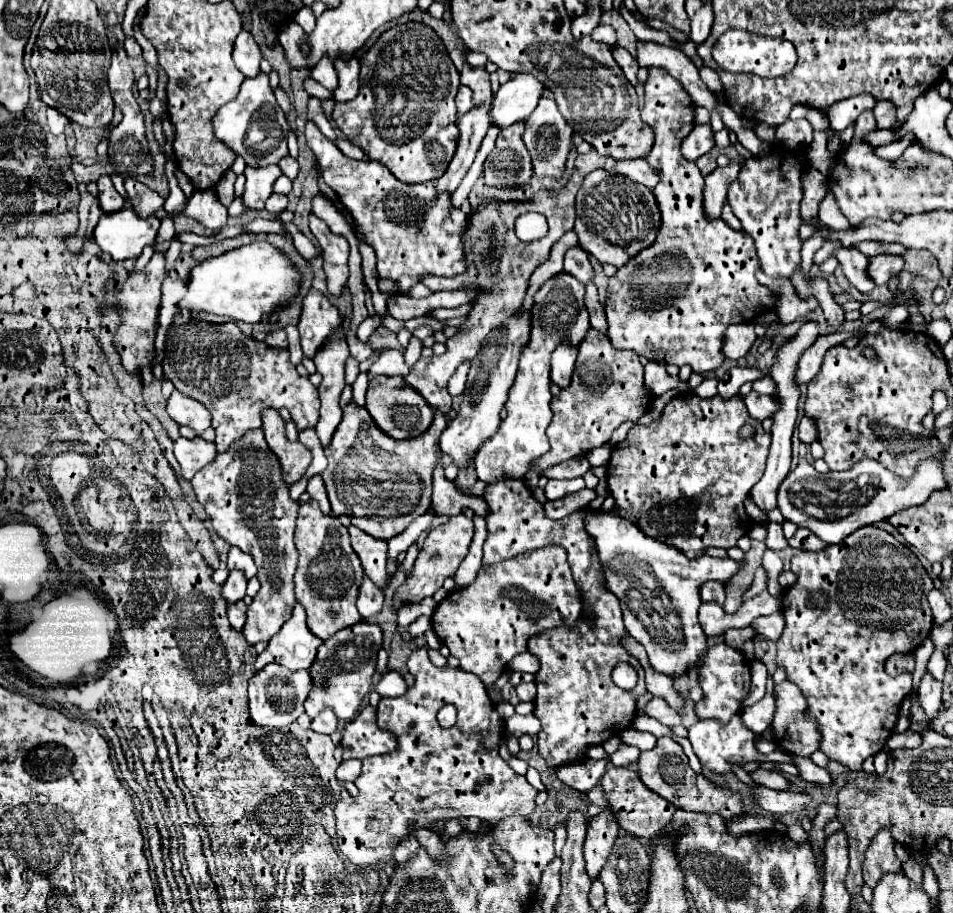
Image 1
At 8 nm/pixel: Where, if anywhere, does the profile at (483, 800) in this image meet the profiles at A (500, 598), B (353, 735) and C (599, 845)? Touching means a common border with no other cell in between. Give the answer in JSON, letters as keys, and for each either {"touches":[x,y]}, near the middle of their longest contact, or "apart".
{"A":{"touches":[474,674]},"B":{"touches":[383,730]},"C":"apart"}

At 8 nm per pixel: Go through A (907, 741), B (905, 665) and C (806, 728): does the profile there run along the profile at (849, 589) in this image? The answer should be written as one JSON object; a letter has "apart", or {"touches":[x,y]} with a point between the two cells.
{"A":{"touches":[887,740]},"B":{"touches":[902,672]},"C":{"touches":[806,709]}}

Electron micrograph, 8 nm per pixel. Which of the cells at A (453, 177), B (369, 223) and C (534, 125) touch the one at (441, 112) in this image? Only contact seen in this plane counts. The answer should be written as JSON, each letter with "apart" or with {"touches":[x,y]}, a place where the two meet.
{"A":{"touches":[455,151]},"B":{"touches":[396,176]},"C":"apart"}

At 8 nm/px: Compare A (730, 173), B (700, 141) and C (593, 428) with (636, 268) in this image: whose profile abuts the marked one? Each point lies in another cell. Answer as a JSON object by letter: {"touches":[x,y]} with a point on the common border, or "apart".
{"A":{"touches":[703,205]},"B":{"touches":[680,146]},"C":{"touches":[621,349]}}

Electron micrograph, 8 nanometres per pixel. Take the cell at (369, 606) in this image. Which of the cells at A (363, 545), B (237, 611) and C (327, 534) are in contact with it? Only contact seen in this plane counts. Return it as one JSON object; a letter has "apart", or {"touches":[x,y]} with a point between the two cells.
{"A":{"touches":[374,580]},"B":"apart","C":{"touches":[357,596]}}

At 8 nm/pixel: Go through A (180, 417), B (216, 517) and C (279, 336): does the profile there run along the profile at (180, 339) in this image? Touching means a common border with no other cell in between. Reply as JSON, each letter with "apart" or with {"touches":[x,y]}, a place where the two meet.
{"A":{"touches":[199,402]},"B":{"touches":[237,439]},"C":{"touches":[272,346]}}

